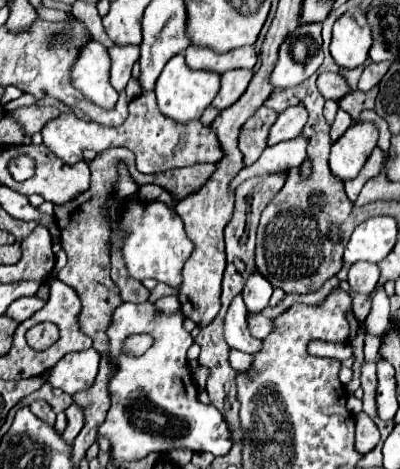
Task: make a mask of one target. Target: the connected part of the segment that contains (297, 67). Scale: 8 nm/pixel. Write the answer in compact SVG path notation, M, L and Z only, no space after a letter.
M304 23L296 27L280 47L280 59L270 75L278 89L294 87L306 81L322 65L322 23Z

